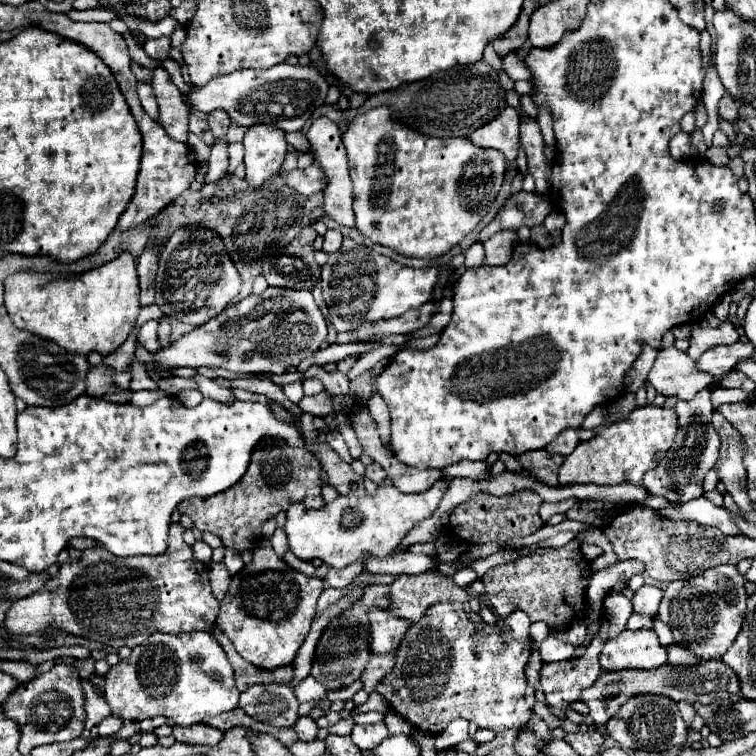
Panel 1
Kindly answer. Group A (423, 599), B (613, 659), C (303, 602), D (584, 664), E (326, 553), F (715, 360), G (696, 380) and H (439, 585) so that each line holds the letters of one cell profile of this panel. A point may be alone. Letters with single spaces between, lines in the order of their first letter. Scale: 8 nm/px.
A H
B
C
D
E
F
G

